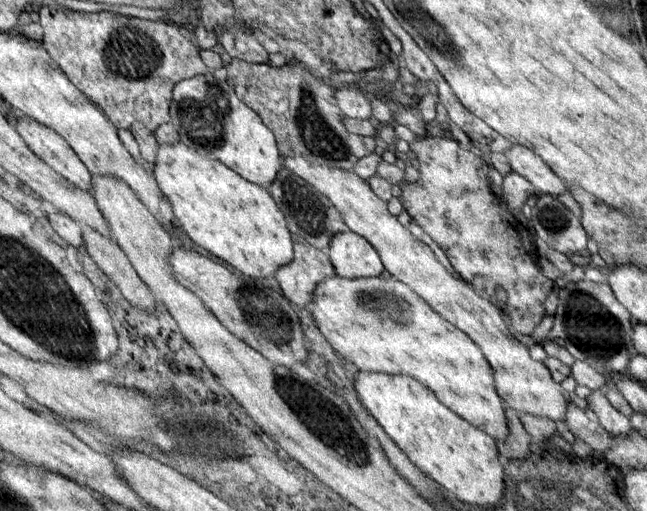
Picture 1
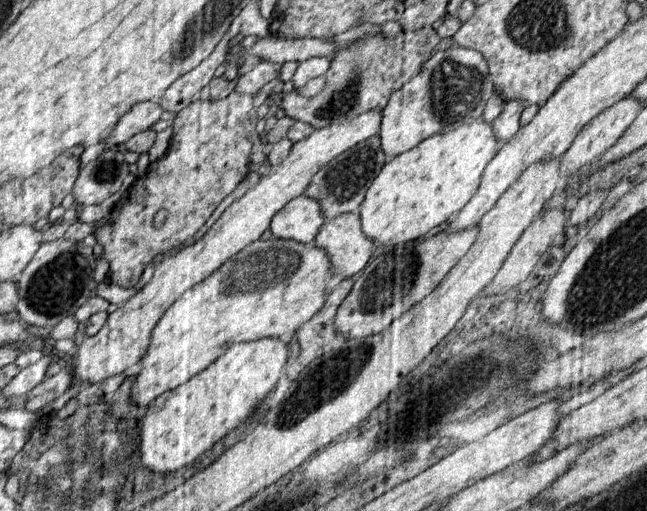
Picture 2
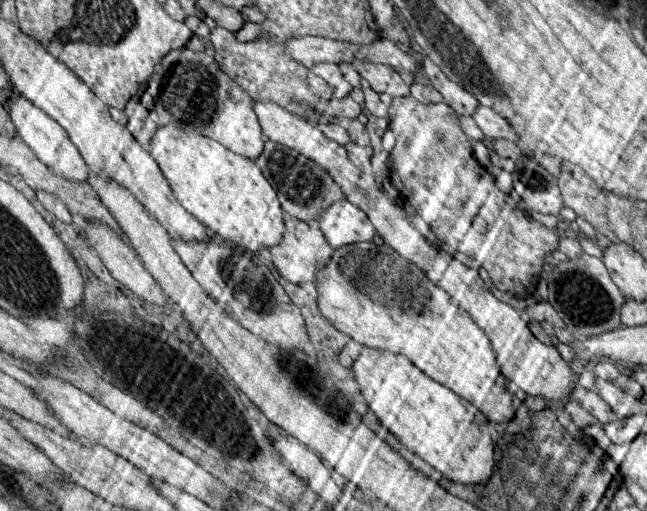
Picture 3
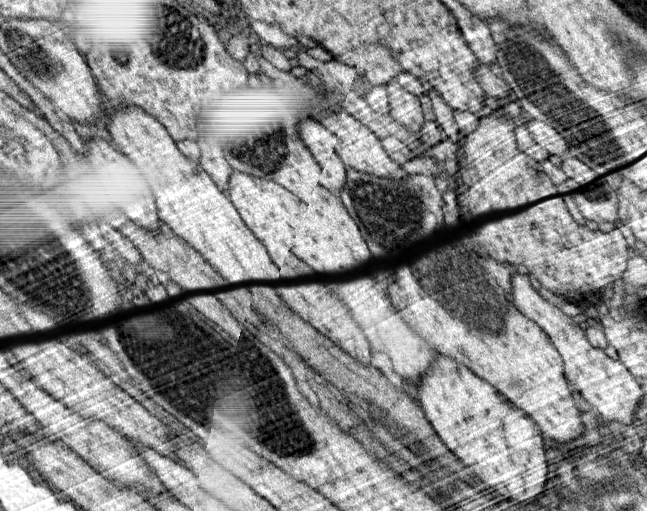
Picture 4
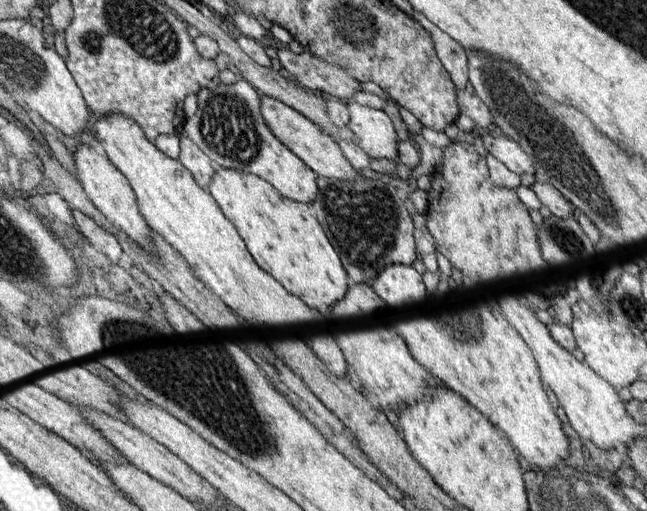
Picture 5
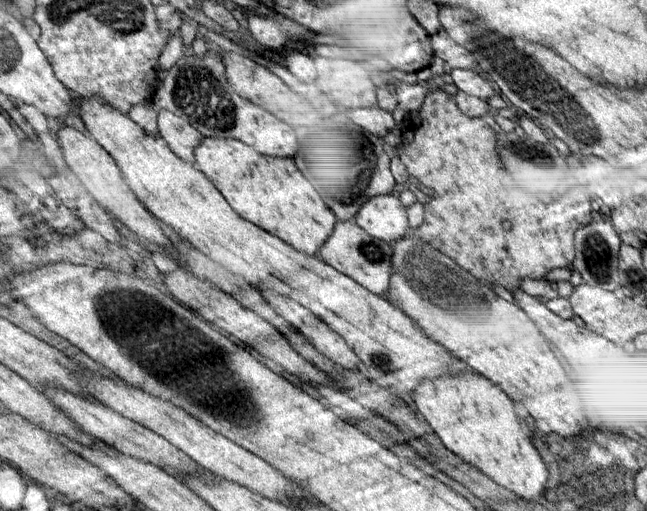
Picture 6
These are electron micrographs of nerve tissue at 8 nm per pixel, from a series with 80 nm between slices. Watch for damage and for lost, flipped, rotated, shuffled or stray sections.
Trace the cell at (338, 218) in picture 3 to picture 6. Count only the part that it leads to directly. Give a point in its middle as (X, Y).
(384, 218)

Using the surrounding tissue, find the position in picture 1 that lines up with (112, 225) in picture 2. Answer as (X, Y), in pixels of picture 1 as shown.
(543, 271)

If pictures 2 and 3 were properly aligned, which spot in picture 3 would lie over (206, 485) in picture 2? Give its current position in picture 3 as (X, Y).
(424, 490)

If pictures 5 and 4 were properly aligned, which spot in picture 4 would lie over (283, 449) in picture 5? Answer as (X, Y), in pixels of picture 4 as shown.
(310, 441)

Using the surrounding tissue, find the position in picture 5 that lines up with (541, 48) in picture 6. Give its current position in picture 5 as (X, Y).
(570, 115)

